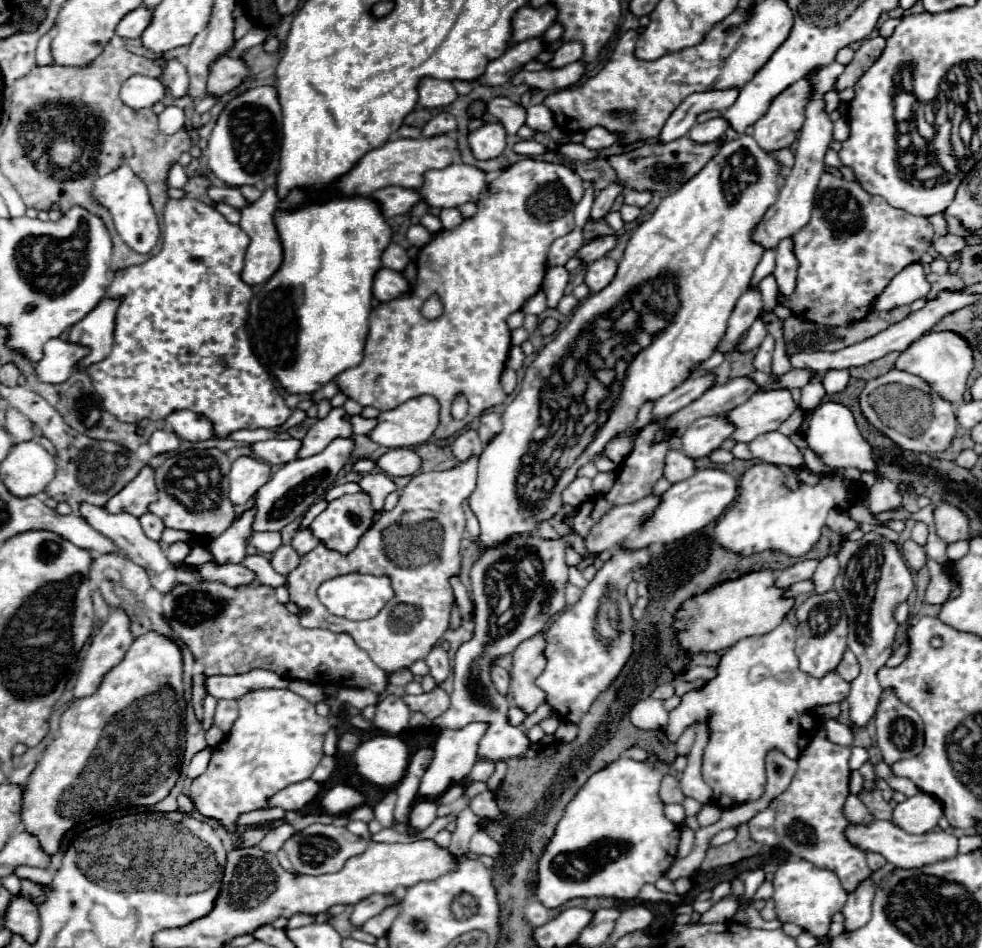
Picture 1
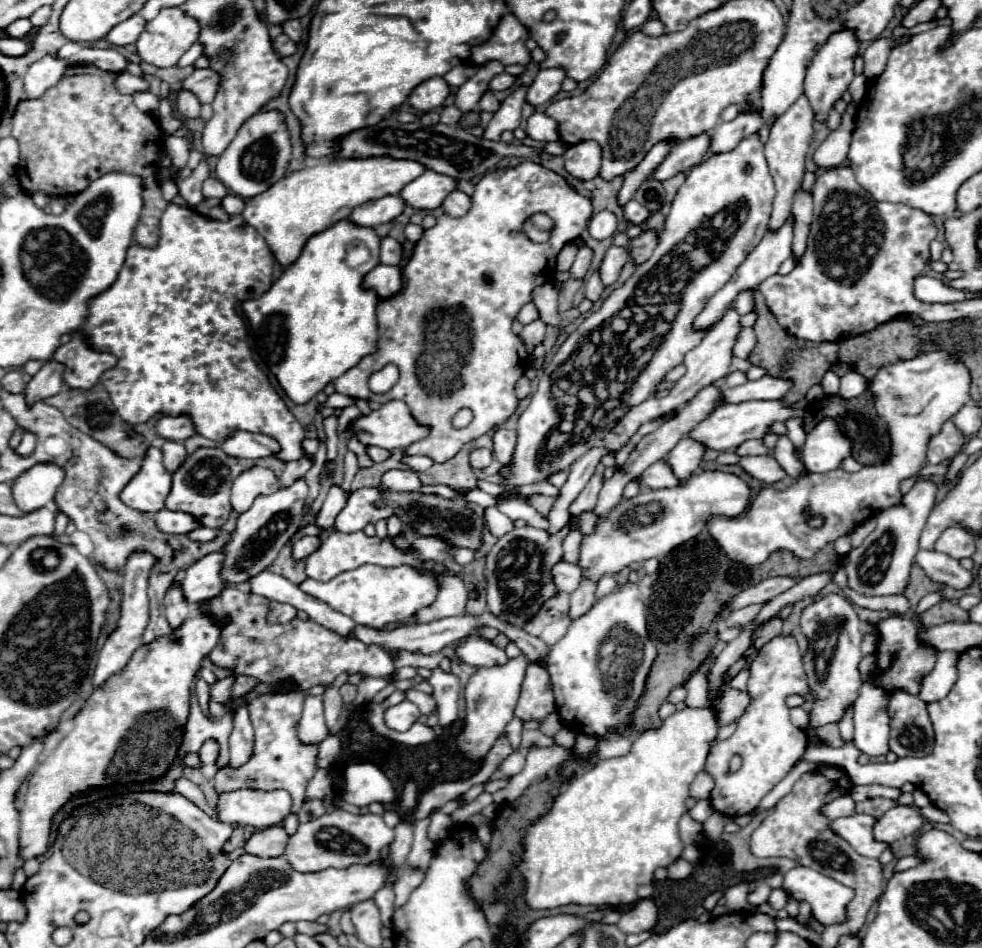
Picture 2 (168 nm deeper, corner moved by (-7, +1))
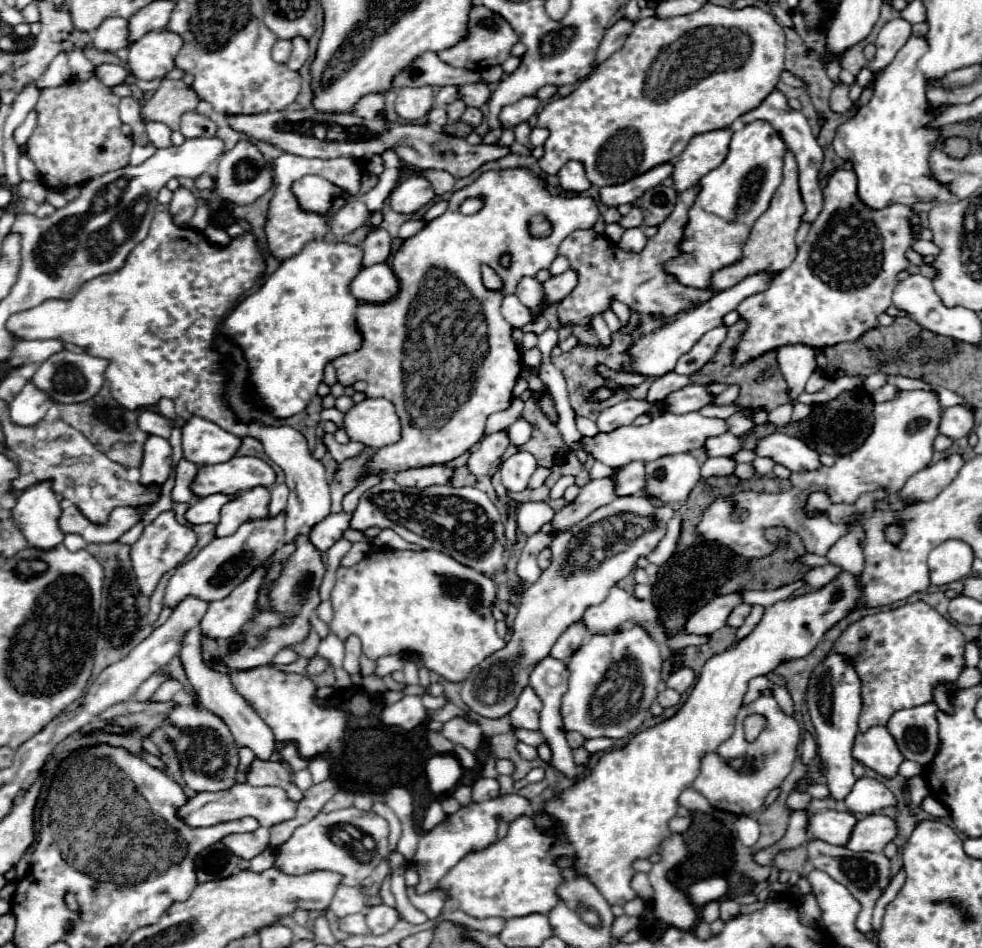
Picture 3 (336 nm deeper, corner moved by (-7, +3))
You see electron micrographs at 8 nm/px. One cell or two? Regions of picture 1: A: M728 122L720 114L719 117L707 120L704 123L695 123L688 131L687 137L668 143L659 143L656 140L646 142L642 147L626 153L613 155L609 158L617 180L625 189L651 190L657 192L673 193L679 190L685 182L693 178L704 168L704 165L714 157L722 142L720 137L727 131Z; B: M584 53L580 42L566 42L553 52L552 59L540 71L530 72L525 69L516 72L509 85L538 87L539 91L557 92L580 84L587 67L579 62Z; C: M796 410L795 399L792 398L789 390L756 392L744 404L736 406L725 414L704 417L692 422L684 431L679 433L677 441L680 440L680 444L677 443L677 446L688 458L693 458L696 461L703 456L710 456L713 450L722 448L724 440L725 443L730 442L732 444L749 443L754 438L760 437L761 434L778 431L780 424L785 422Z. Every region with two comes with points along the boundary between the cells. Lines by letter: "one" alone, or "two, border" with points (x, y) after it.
A: two, border (686, 137), (697, 143), (719, 140)
B: two, border (578, 61), (573, 61), (562, 67), (545, 68)
C: two, border (725, 414), (724, 418), (733, 427), (728, 436), (728, 441)

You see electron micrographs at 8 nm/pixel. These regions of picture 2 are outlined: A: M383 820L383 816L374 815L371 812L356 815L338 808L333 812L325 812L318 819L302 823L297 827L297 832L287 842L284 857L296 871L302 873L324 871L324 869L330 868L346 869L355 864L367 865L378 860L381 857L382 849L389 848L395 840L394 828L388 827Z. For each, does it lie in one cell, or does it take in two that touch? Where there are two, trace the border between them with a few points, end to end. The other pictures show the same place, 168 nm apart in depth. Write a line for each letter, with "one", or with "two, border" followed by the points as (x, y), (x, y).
A: one

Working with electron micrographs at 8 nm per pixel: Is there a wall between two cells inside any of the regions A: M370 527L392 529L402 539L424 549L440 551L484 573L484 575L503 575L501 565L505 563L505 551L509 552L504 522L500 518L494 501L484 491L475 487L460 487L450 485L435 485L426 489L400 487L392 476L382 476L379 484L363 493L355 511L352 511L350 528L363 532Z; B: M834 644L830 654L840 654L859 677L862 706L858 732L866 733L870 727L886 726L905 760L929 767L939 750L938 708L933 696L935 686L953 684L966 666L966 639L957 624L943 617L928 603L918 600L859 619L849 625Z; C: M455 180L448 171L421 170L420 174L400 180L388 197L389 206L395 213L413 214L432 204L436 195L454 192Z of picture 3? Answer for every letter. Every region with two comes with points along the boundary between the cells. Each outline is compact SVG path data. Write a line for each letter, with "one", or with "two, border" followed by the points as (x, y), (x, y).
A: one
B: two, border (933, 701), (930, 700), (916, 706), (900, 708), (888, 719), (886, 726)
C: two, border (417, 174), (421, 175), (430, 184), (431, 189), (436, 194)

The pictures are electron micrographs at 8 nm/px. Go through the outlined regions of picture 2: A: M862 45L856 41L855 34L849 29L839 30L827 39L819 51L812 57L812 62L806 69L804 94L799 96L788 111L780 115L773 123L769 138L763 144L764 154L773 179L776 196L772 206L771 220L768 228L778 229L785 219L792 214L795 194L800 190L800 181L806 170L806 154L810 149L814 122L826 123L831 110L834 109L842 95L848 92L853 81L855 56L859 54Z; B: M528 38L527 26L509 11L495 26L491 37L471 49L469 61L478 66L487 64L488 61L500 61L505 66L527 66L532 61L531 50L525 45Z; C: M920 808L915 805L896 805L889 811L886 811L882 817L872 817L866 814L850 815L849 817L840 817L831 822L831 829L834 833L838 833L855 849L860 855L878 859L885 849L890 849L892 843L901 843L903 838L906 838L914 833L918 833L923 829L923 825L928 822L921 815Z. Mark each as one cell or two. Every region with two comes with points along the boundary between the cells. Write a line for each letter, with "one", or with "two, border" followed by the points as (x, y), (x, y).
A: two, border (804, 93), (811, 107), (813, 118), (816, 121)
B: one
C: two, border (878, 818), (873, 826), (873, 835), (890, 844)

